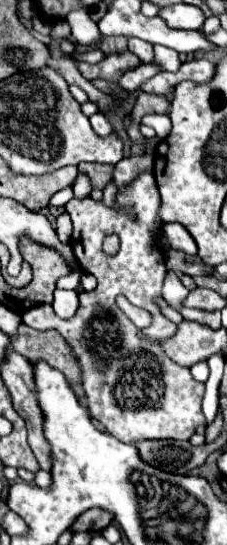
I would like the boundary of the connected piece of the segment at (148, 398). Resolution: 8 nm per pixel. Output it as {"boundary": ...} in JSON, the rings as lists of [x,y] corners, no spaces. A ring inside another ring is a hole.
{"boundary":[[[143,173],[137,181],[133,181],[127,191],[117,195],[117,203],[129,207],[137,219],[133,221],[127,213],[109,209],[101,201],[95,203],[93,199],[71,199],[67,203],[65,209],[73,221],[71,247],[75,253],[99,255],[99,283],[93,291],[79,293],[79,309],[71,319],[57,317],[51,305],[35,305],[23,313],[23,323],[37,331],[55,329],[61,333],[81,369],[87,409],[99,423],[105,425],[107,433],[123,443],[135,443],[139,439],[189,439],[195,433],[195,427],[205,423],[201,413],[205,385],[197,383],[187,367],[175,365],[171,359],[167,359],[159,345],[151,345],[141,339],[141,335],[165,339],[177,329],[177,325],[165,319],[159,313],[159,307],[151,301],[153,297],[161,295],[167,273],[163,249],[159,249],[151,237],[151,231],[161,227],[157,213],[161,201],[153,173]],[[107,235],[117,235],[121,241],[121,249],[115,257],[107,257],[101,251]],[[117,295],[127,297],[127,301],[135,307],[151,311],[151,327],[137,329],[115,305]],[[123,383],[125,395],[117,399],[115,389]]]}

